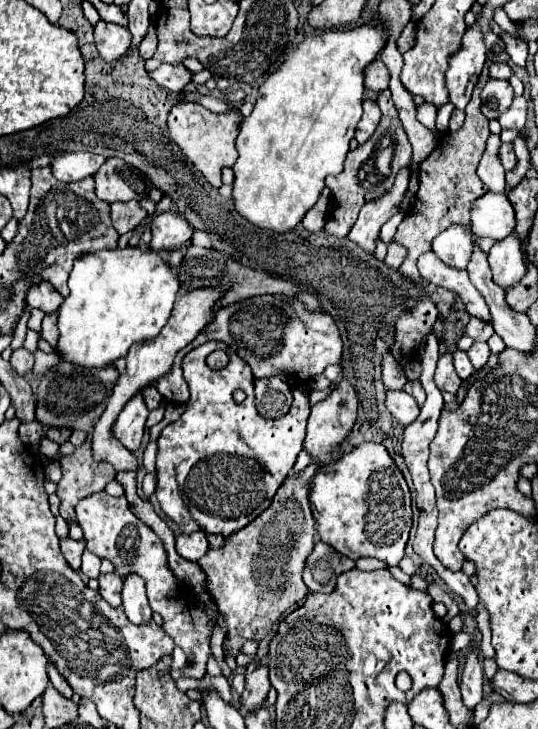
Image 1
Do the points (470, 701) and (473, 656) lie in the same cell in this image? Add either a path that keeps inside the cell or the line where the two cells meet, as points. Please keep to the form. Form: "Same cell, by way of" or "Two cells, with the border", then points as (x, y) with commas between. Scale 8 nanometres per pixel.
Same cell, by way of (472, 698), (476, 673)

